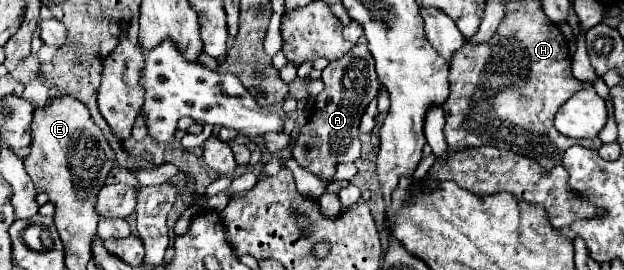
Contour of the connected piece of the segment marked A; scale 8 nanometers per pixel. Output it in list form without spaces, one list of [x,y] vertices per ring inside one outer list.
[[[354,45],[344,57],[332,61],[322,71],[324,91],[318,95],[308,123],[298,131],[292,143],[292,157],[318,179],[330,181],[336,175],[338,163],[354,163],[362,155],[358,125],[366,105],[376,99],[380,83],[374,69],[374,59],[366,45]]]

